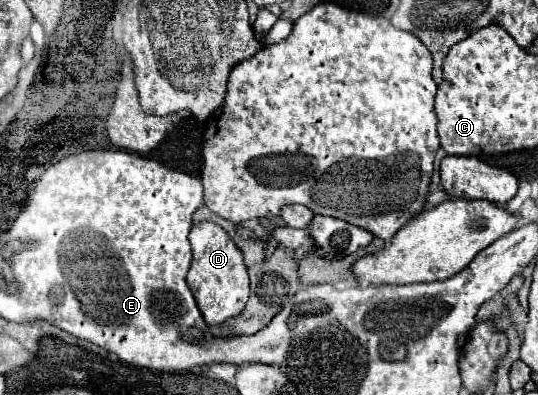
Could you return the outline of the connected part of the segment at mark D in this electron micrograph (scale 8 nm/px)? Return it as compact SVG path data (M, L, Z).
M197 223L189 233L193 247L193 261L187 273L187 285L201 309L207 325L219 325L229 317L243 311L249 299L249 275L243 263L241 249L231 241L231 237L215 223Z

